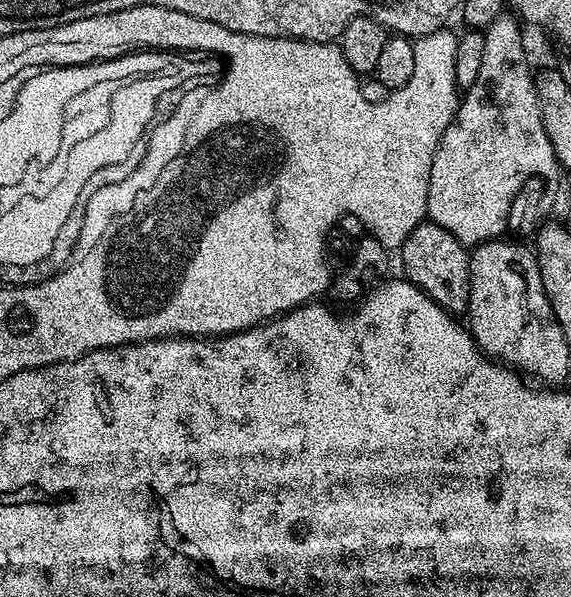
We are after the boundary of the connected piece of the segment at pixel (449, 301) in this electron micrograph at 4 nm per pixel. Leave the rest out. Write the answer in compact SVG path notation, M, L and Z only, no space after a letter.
M421 222L398 249L404 263L403 275L414 286L418 286L438 306L453 314L468 311L469 249L458 242L448 230L431 222Z

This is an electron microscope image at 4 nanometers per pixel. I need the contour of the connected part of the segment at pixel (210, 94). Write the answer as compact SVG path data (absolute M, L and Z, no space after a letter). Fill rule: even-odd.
M136 44L136 48L124 48L124 56L132 60L136 60L136 56L149 56L152 52L176 56L176 60L184 60L184 64L196 64L196 72L192 72L192 76L184 76L180 84L164 88L164 92L160 92L160 96L152 100L152 112L148 112L148 120L144 120L140 136L132 140L132 148L128 148L128 152L124 152L120 160L112 160L112 164L100 164L100 168L92 168L92 172L88 172L88 180L84 180L84 188L88 188L88 208L92 208L92 200L96 200L100 192L108 192L108 188L120 188L120 184L128 184L132 176L146 170L148 152L152 152L152 140L156 140L156 132L160 132L160 128L164 128L168 120L176 120L184 104L208 104L208 100L220 100L222 82L228 81L232 69L232 59L225 52L220 52L220 48L179 48L177 44Z

